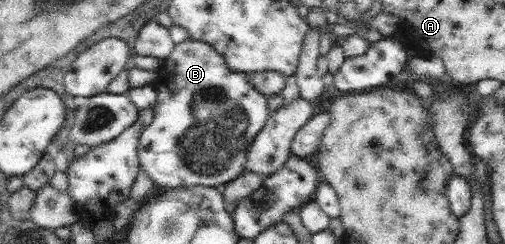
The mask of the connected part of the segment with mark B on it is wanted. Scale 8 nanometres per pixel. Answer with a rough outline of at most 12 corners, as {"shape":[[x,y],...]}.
{"shape":[[188,38],[158,69],[139,168],[165,188],[226,184],[267,97]]}

